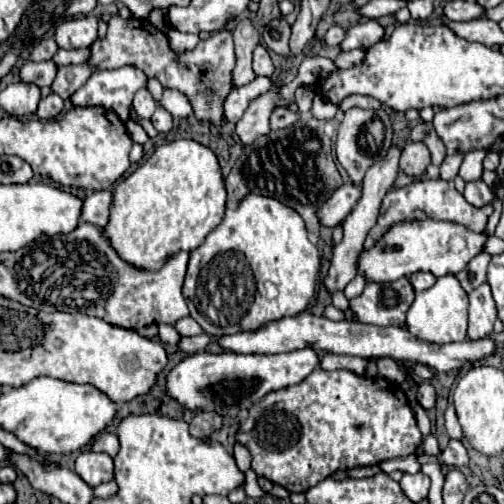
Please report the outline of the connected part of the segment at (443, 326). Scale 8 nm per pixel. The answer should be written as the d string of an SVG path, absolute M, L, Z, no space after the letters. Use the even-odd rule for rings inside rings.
M453 274L437 278L437 282L419 292L407 310L407 330L421 340L433 344L461 342L467 338L467 292L461 288L459 280Z

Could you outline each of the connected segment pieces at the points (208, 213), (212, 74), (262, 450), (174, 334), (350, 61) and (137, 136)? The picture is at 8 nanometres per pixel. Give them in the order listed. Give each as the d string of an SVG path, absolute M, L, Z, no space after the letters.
M175 140L159 146L153 156L113 190L111 216L103 226L111 248L127 264L159 270L179 250L191 252L203 244L225 214L225 186L215 154L195 140Z
M119 14L107 22L107 34L101 40L95 40L89 50L89 64L95 70L111 70L125 64L141 68L149 78L155 78L163 84L163 88L183 92L191 106L193 116L197 120L207 120L213 126L223 126L223 100L231 92L233 84L233 66L235 66L235 52L233 52L233 32L223 28L213 32L207 40L199 40L193 50L175 52L169 46L169 38L165 32L155 28L149 20L123 20Z
M315 368L303 382L269 392L263 400L253 404L247 420L237 432L237 442L247 446L253 456L251 468L257 476L283 486L287 492L307 492L337 470L373 466L383 460L409 456L415 452L421 438L423 436L401 386L395 386L385 378L365 378L349 370L327 372L321 368Z
M161 324L161 326L159 326L159 340L161 340L163 344L179 344L181 336L179 336L179 332L177 332L173 326Z
M349 50L349 52L339 52L335 60L337 68L351 68L351 66L357 66L363 62L363 56L365 52L363 50Z
M127 120L125 122L125 126L127 126L127 132L129 132L129 136L133 138L133 142L139 142L139 144L145 144L147 140L149 140L149 136L145 134L145 130L137 124L137 122L133 122L133 120Z

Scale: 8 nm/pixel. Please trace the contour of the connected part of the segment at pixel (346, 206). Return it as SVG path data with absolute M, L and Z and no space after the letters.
M343 184L339 186L333 196L321 206L319 210L319 220L323 226L337 226L341 224L347 214L351 212L351 208L357 204L359 200L359 188L357 184Z

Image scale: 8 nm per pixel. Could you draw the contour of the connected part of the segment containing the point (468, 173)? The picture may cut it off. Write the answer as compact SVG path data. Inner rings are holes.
M475 150L475 152L467 152L463 156L463 162L461 162L461 168L459 168L459 176L469 182L469 180L479 180L481 178L481 172L483 172L483 158L485 158L485 150Z

